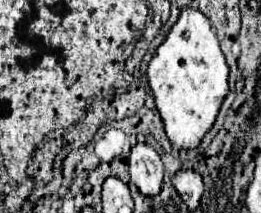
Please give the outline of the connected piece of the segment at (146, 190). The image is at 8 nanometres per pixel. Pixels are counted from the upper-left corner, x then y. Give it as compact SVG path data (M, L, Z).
M139 142L131 150L129 158L131 182L143 196L157 196L163 186L163 162L161 156L149 148L145 142Z

